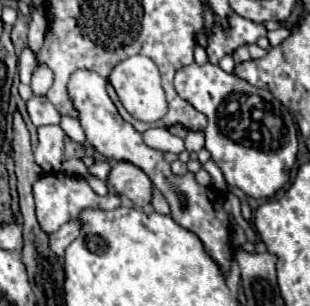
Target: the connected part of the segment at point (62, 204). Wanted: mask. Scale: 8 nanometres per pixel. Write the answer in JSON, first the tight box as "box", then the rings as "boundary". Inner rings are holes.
{"box":[33,174,121,234],"boundary":[[[45,174],[33,184],[33,196],[35,196],[35,206],[37,206],[37,220],[41,228],[51,234],[59,230],[67,220],[77,218],[77,214],[83,208],[101,208],[101,210],[113,210],[121,204],[119,196],[109,192],[107,196],[99,196],[91,190],[91,186],[81,178],[81,176],[69,176],[69,174]]]}

